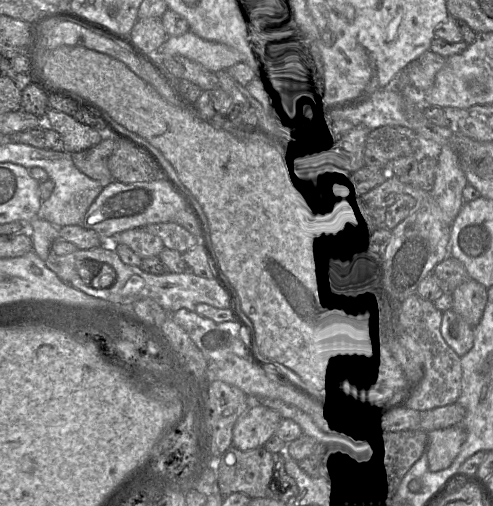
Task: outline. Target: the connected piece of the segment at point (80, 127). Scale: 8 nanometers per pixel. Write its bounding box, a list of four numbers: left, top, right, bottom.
[40,107,106,154]

